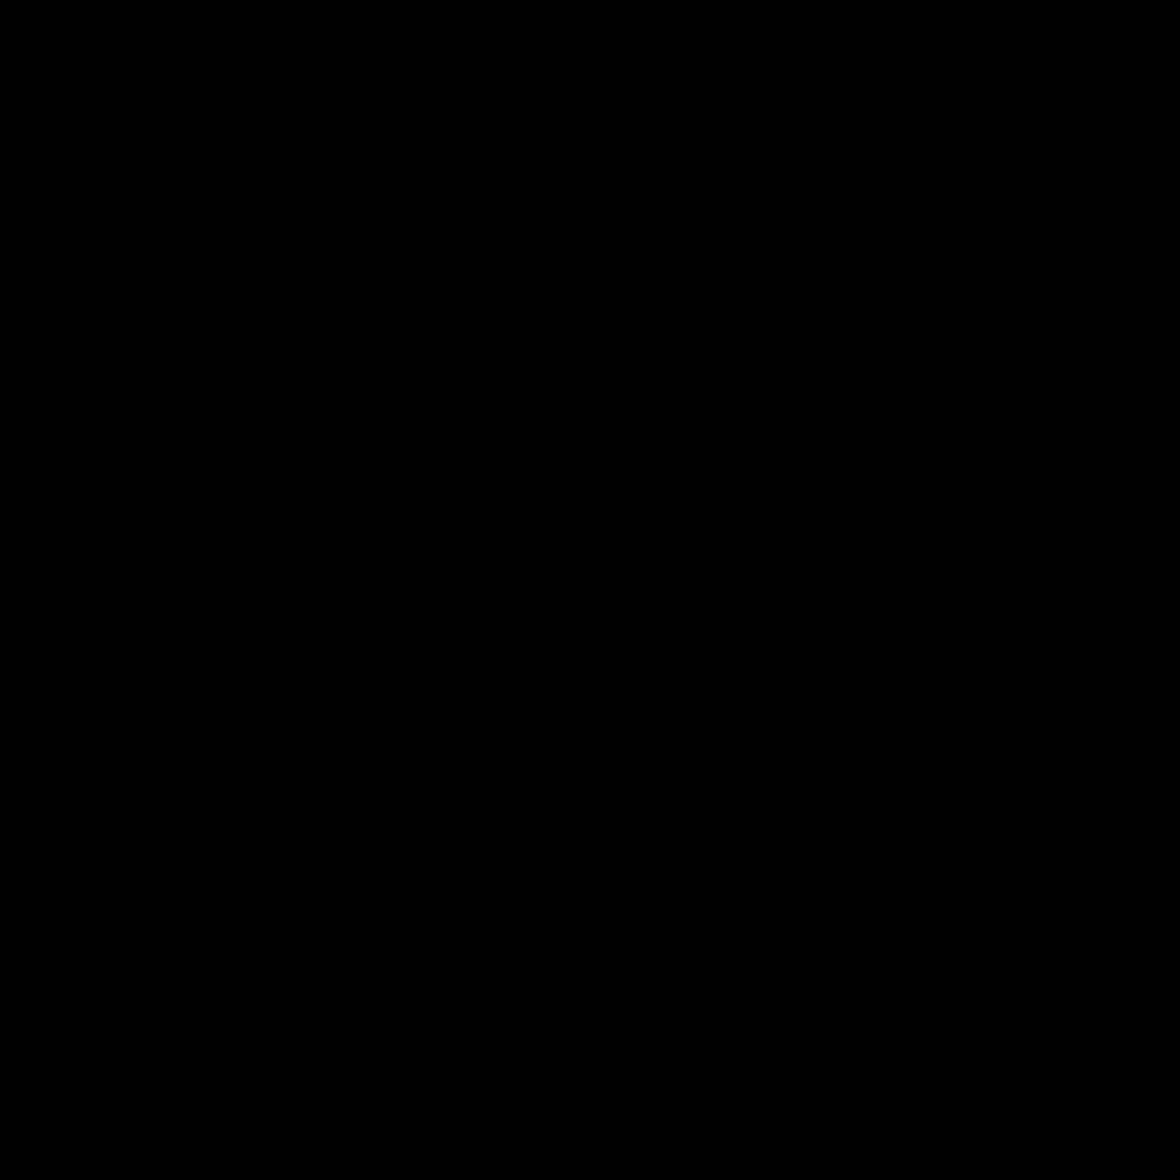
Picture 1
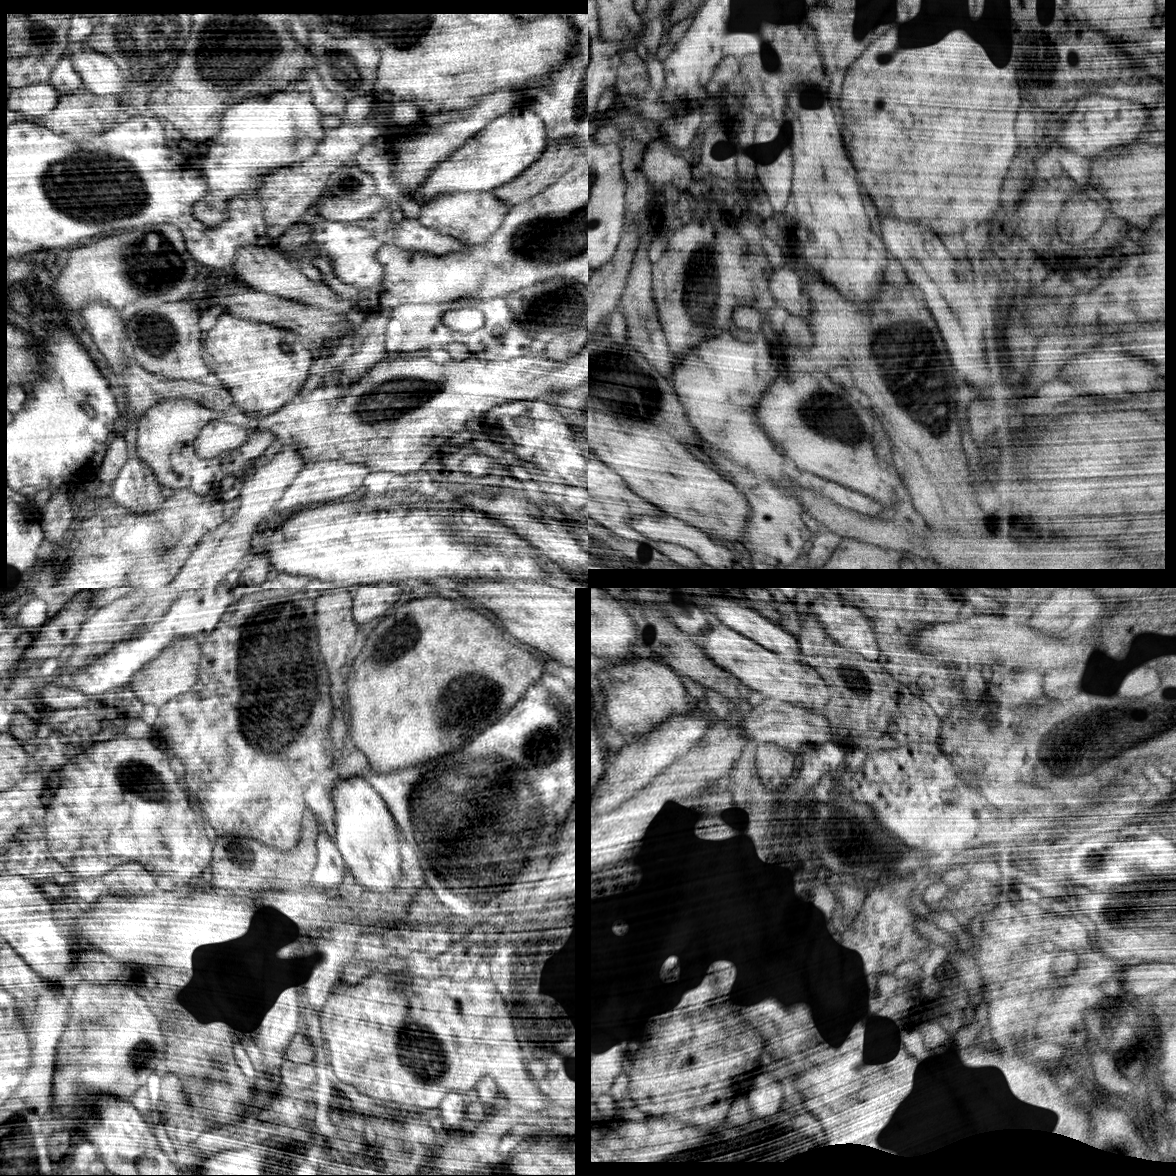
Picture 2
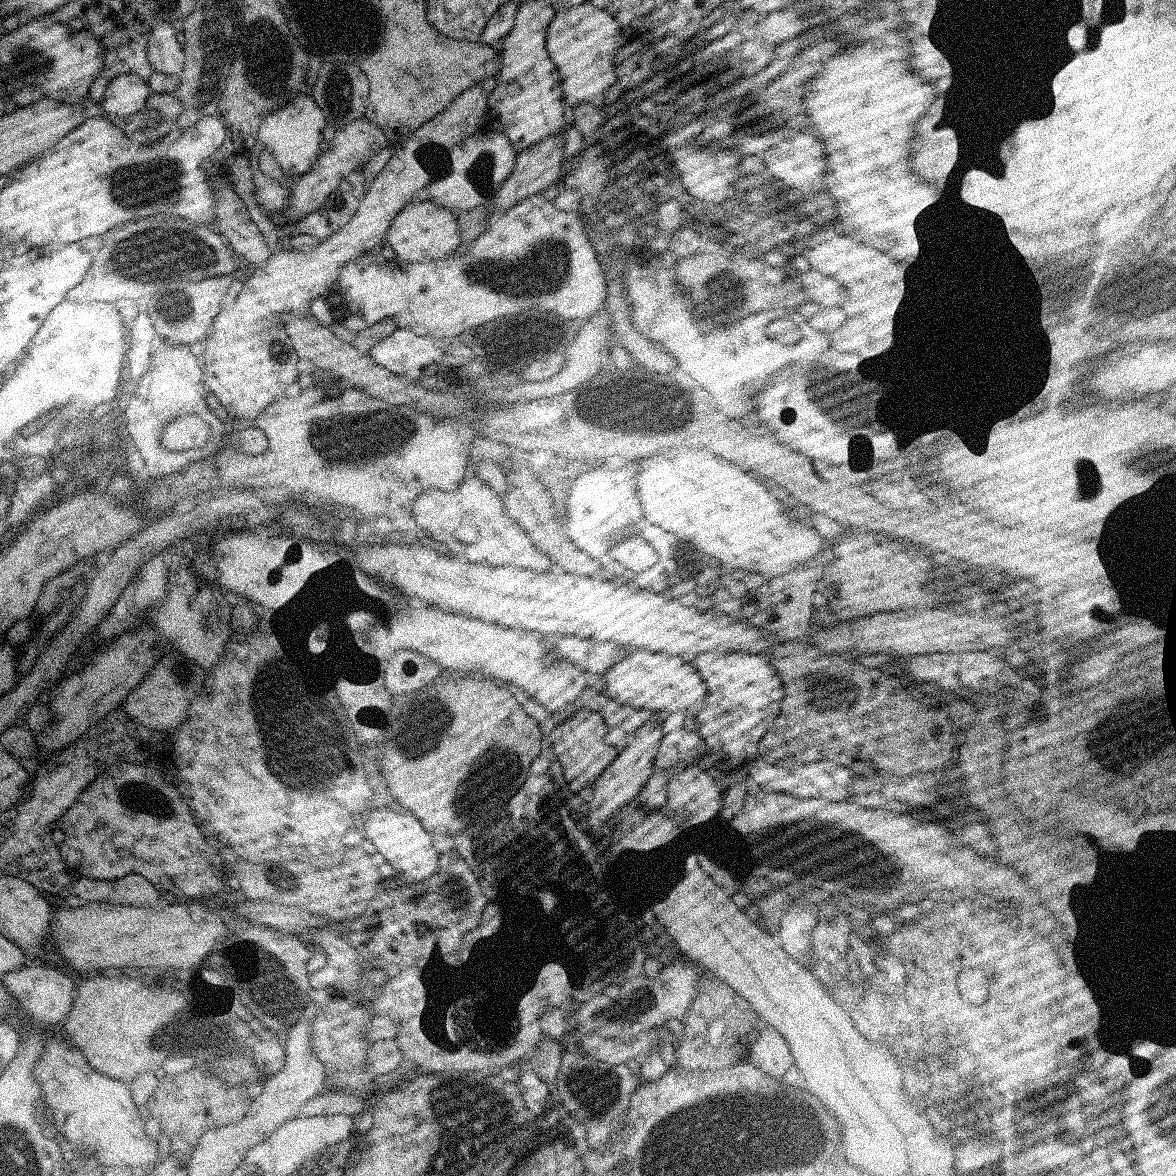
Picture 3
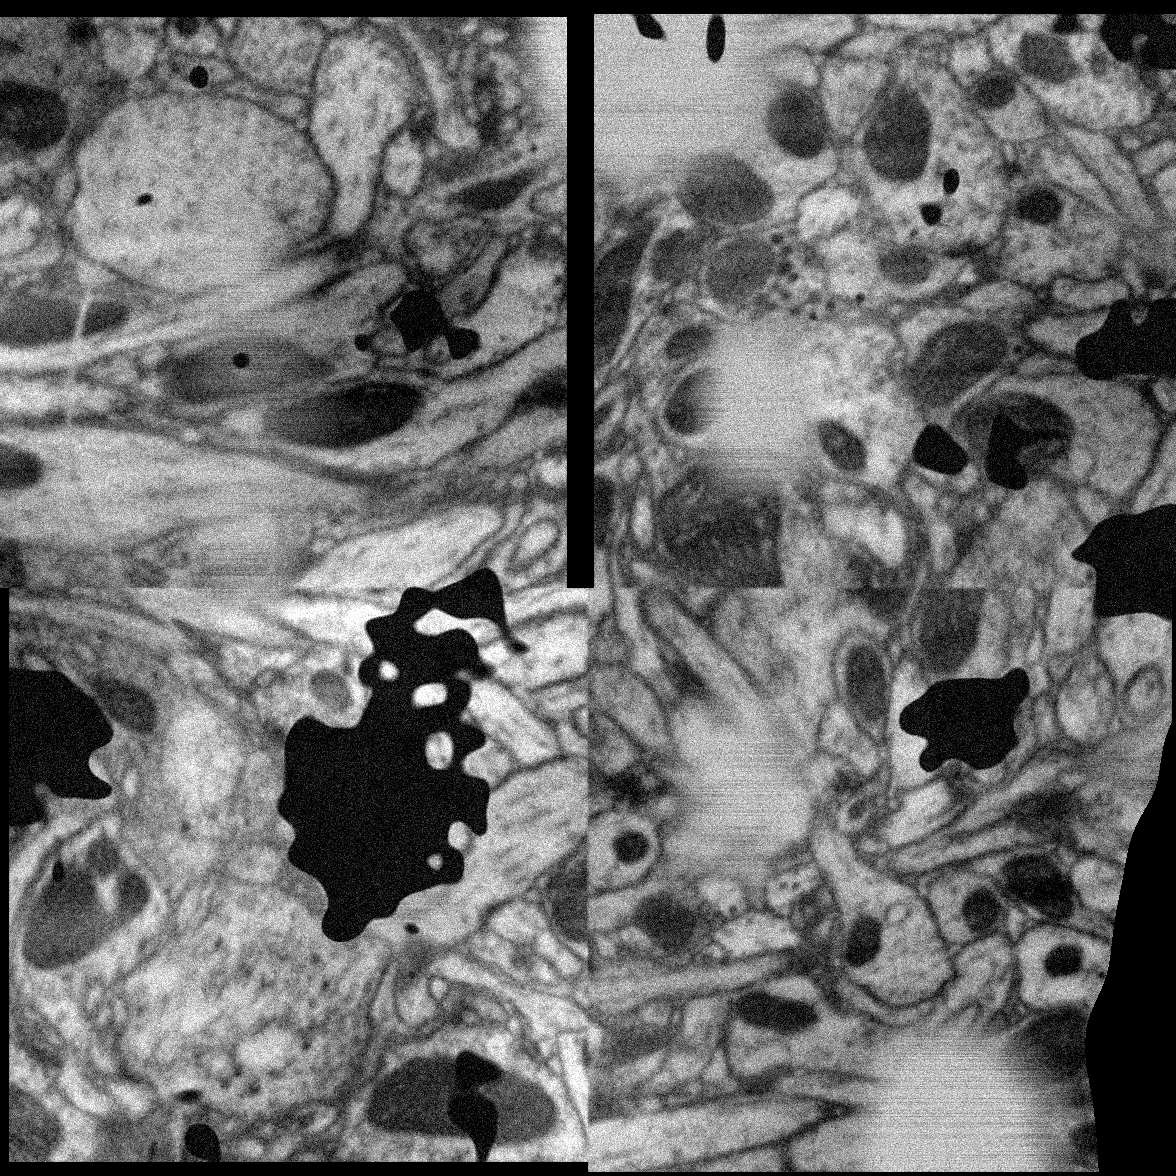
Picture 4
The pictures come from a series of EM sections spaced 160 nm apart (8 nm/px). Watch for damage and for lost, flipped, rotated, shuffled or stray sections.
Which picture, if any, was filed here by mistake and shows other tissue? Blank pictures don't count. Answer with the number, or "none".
none

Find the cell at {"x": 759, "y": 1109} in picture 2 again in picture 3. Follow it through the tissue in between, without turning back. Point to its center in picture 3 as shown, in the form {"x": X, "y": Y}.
{"x": 768, "y": 1054}

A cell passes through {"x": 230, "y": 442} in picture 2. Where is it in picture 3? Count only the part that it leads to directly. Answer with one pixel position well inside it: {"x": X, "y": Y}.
{"x": 188, "y": 432}

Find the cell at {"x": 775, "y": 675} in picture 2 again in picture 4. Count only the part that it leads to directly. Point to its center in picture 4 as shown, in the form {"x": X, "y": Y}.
{"x": 529, "y": 657}

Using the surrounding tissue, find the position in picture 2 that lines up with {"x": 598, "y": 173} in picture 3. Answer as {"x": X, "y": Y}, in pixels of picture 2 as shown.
{"x": 624, "y": 115}

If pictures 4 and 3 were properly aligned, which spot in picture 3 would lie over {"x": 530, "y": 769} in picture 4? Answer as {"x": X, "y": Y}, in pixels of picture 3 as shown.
{"x": 631, "y": 787}

